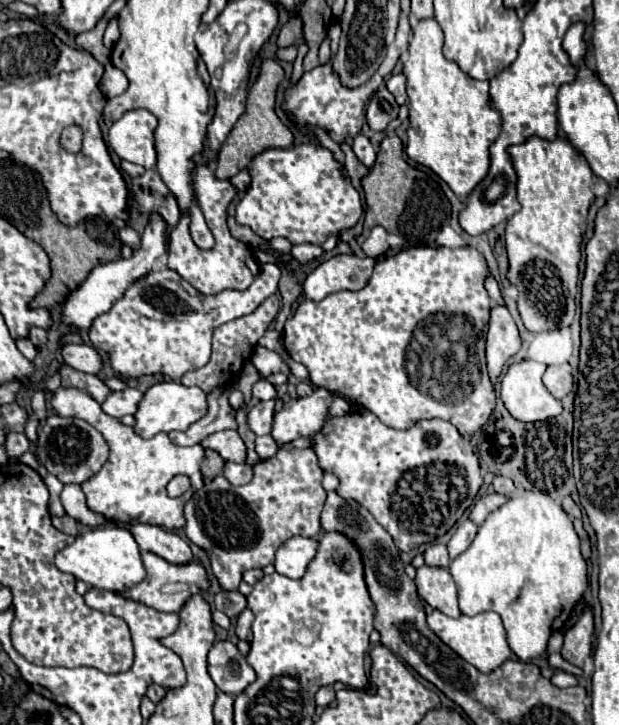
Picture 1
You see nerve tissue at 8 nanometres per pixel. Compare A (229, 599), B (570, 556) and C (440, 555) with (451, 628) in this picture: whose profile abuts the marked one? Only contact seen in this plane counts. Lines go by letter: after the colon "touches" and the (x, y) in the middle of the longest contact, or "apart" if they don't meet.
A: apart
B: touches (502, 623)
C: apart

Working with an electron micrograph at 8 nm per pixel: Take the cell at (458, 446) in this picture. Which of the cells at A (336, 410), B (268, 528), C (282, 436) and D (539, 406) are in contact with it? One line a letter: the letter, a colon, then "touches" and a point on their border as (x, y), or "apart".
A: touches (342, 415)
B: touches (318, 459)
C: touches (322, 427)
D: apart

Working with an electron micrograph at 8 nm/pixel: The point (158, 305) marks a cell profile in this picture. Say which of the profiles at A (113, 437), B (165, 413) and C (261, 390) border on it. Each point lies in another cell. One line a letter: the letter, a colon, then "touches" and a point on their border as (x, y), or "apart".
A: apart
B: touches (173, 380)
C: apart

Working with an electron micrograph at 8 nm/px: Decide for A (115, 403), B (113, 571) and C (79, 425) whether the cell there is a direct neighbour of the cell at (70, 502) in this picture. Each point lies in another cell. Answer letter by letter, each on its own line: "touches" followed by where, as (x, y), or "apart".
A: apart
B: touches (98, 525)
C: touches (73, 483)

